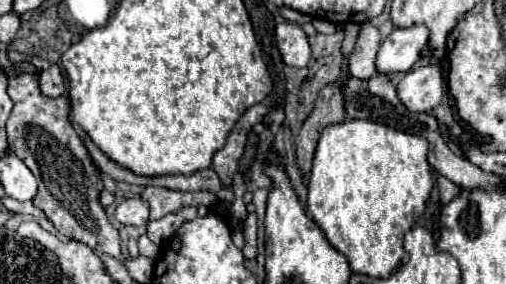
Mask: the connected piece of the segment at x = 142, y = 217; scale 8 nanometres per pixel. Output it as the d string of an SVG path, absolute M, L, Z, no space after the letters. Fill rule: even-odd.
M142 198L122 200L114 210L114 218L122 224L146 226L148 224L148 202Z

